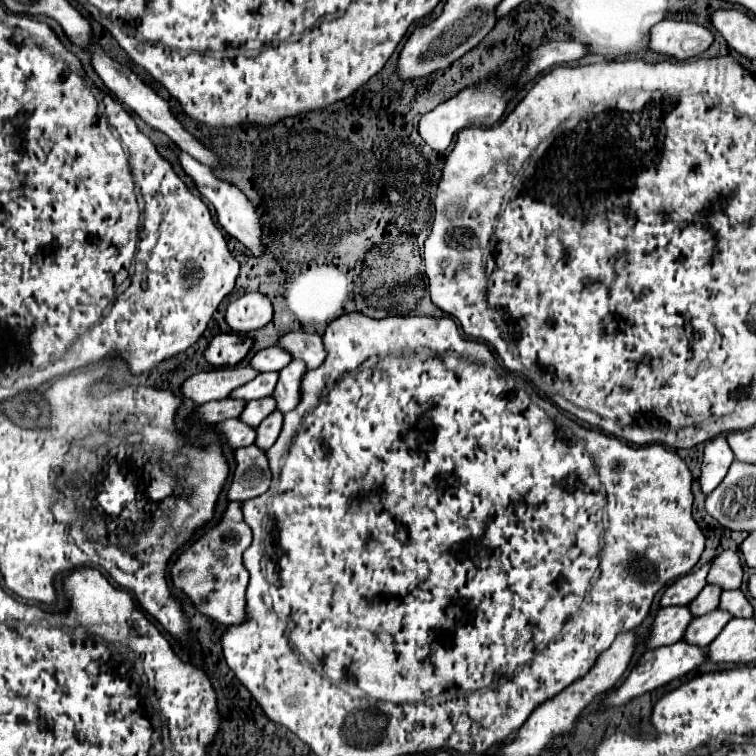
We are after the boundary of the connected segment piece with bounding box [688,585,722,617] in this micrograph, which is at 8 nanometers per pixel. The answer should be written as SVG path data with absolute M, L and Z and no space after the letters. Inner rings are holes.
M706 585L700 595L688 605L690 611L698 617L698 615L704 615L704 613L710 613L712 609L718 607L718 601L720 601L720 593L722 593L722 587L716 587L716 585Z

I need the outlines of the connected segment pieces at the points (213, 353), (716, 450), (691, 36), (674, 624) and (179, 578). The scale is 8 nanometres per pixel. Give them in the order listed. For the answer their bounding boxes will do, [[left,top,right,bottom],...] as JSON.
[[204,333,254,367],[700,437,734,495],[648,21,714,59],[646,605,694,649],[172,501,252,625]]

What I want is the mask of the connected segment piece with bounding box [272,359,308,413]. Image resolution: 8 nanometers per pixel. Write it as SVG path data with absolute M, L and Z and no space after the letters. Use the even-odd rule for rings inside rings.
M294 359L290 365L286 365L280 371L280 379L278 379L278 385L272 397L278 401L278 409L282 413L292 411L292 407L300 403L300 379L304 377L306 371L308 367L300 359Z

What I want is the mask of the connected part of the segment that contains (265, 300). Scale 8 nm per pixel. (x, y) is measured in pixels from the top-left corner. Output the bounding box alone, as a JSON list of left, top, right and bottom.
[226,293,274,333]

